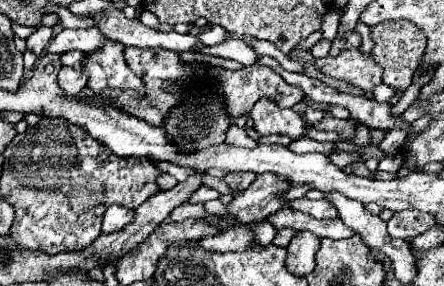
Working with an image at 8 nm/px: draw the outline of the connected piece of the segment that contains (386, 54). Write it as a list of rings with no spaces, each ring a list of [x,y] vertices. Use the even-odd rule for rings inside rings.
[[[382,21],[370,29],[370,35],[374,41],[372,57],[384,69],[382,81],[394,89],[406,91],[412,83],[412,75],[416,67],[422,63],[422,55],[428,43],[426,35],[418,27],[414,27],[414,23],[408,23],[408,21]]]

